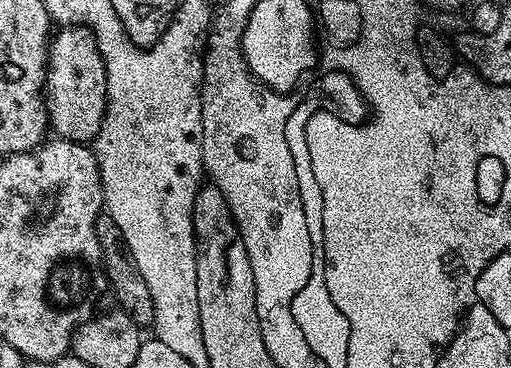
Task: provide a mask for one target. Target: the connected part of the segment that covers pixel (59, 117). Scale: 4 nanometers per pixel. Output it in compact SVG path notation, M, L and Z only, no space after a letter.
M71 25L60 30L61 34L54 36L49 42L49 64L45 70L45 88L43 96L45 99L45 107L49 111L49 124L52 132L56 134L62 141L80 141L82 143L92 142L93 138L97 136L99 127L105 118L105 104L107 103L107 81L105 75L105 68L103 67L103 59L99 55L99 47L95 43L93 34L85 28L84 25Z

